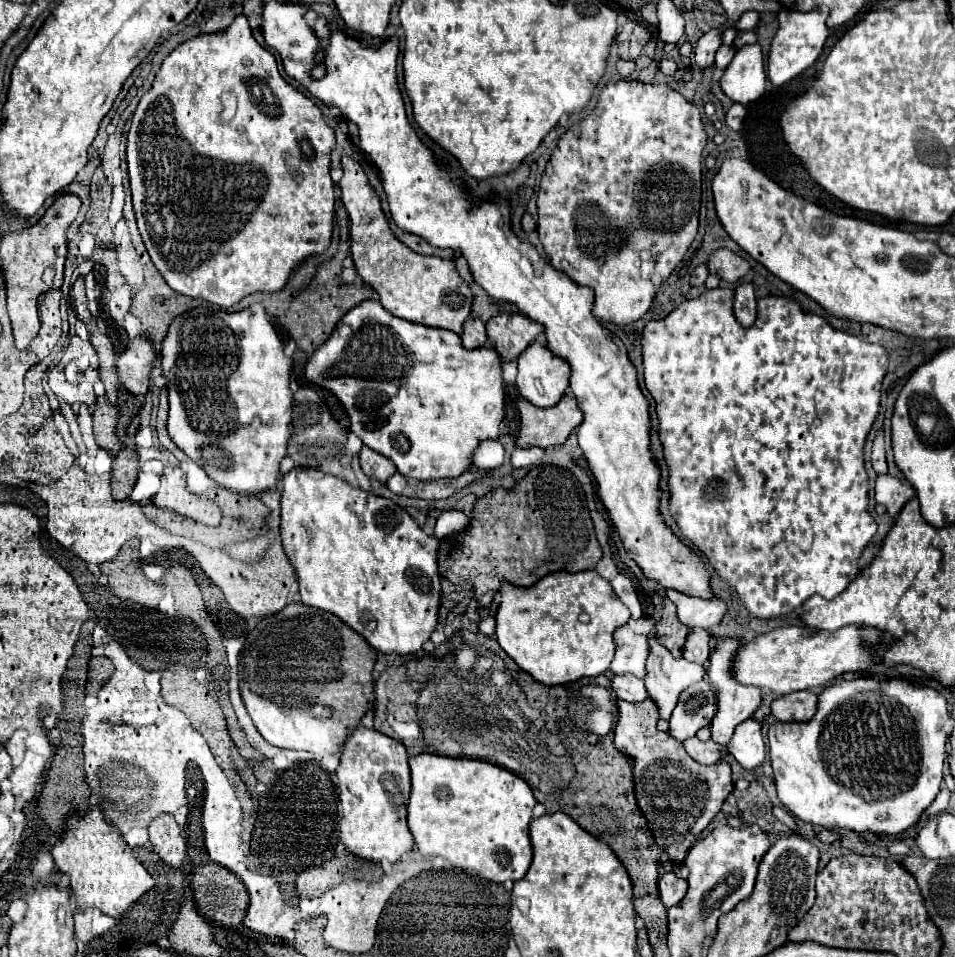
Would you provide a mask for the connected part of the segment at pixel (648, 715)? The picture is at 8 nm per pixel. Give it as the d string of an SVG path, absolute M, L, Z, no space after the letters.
M648 697L642 703L618 701L618 723L614 729L614 745L634 763L634 783L638 805L648 819L648 827L660 847L672 861L682 863L694 845L698 833L720 813L722 803L734 791L732 769L726 761L702 765L694 761L672 735L656 727L656 703Z

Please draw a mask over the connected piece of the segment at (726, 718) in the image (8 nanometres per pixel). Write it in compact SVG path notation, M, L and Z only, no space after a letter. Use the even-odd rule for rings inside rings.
M724 637L718 641L718 645L712 649L710 653L710 667L708 667L708 681L716 693L718 699L718 711L712 719L712 741L726 745L734 733L734 727L742 721L746 721L748 717L752 717L752 713L758 709L762 695L760 689L752 689L752 685L736 685L736 681L732 681L732 673L728 673L728 669L732 669L732 653L736 653L736 649L740 649L742 639L738 637Z

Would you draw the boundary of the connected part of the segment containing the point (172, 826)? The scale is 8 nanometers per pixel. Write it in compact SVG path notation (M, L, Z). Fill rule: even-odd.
M160 813L160 817L156 817L150 827L150 843L152 849L158 851L158 859L164 859L164 863L172 865L172 867L180 867L186 859L186 841L180 835L180 827L178 823L172 819L170 813Z

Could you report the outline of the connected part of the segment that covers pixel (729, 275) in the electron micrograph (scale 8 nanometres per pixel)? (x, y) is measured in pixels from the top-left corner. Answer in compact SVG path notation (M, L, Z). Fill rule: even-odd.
M718 249L718 251L714 251L710 255L708 269L710 269L710 273L718 275L724 281L736 283L748 273L750 265L748 265L746 259L742 259L740 255L732 253L730 249Z

